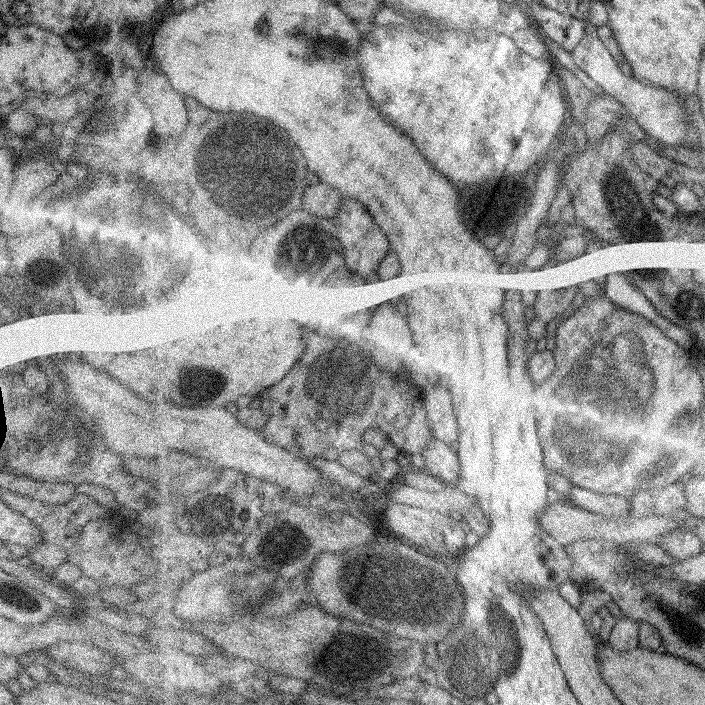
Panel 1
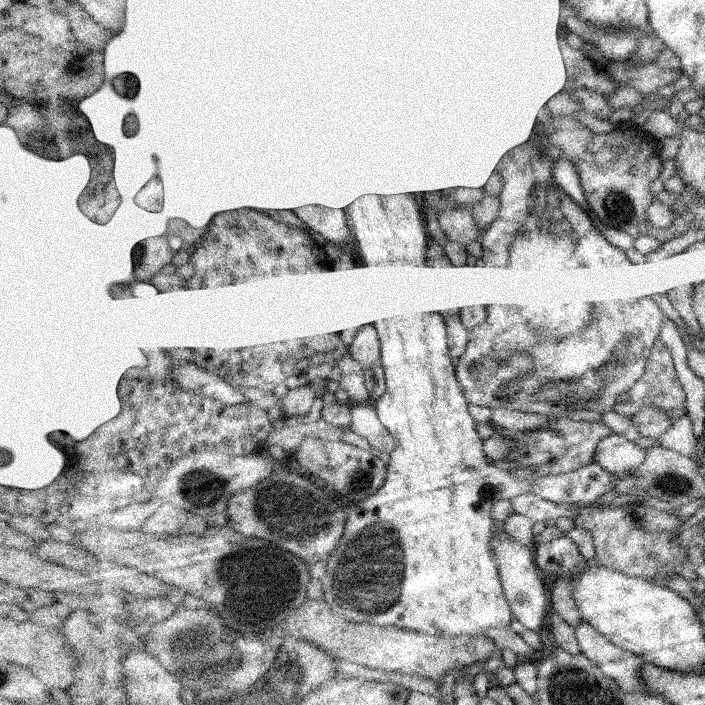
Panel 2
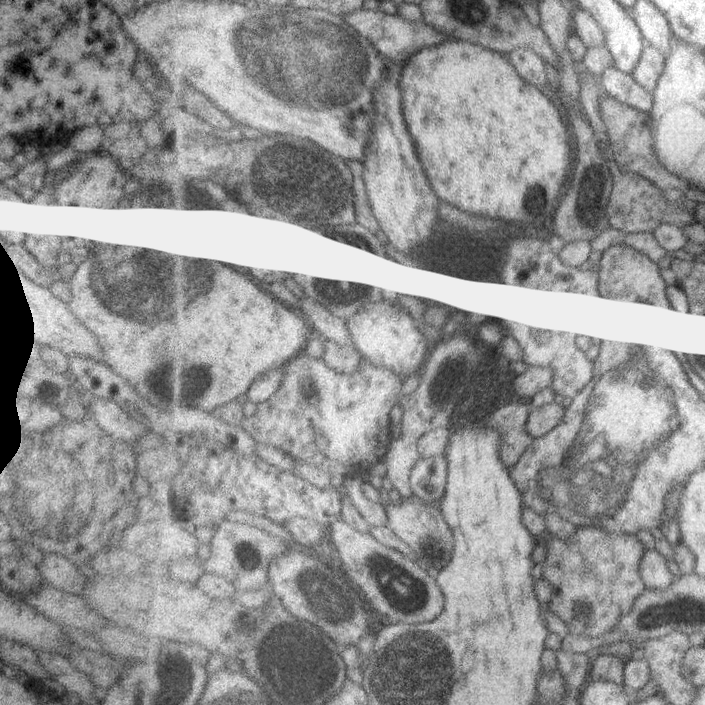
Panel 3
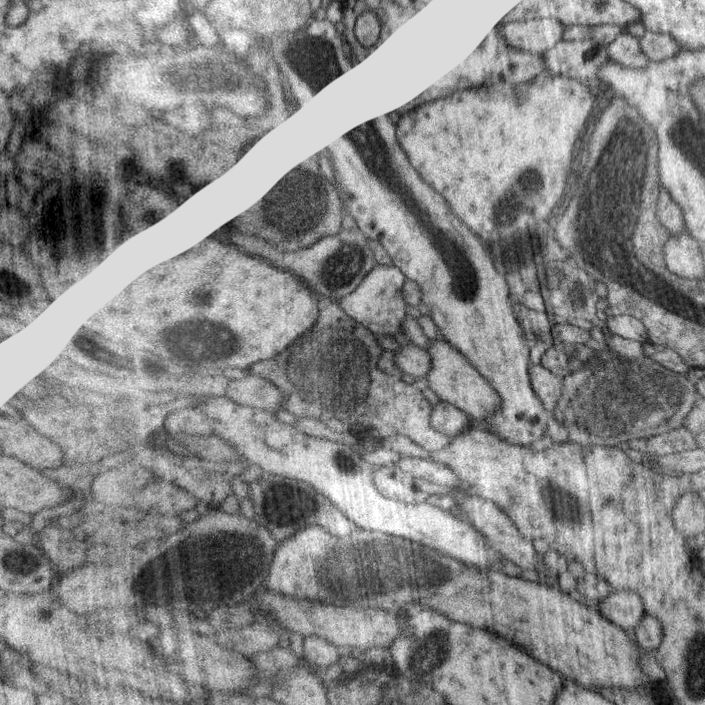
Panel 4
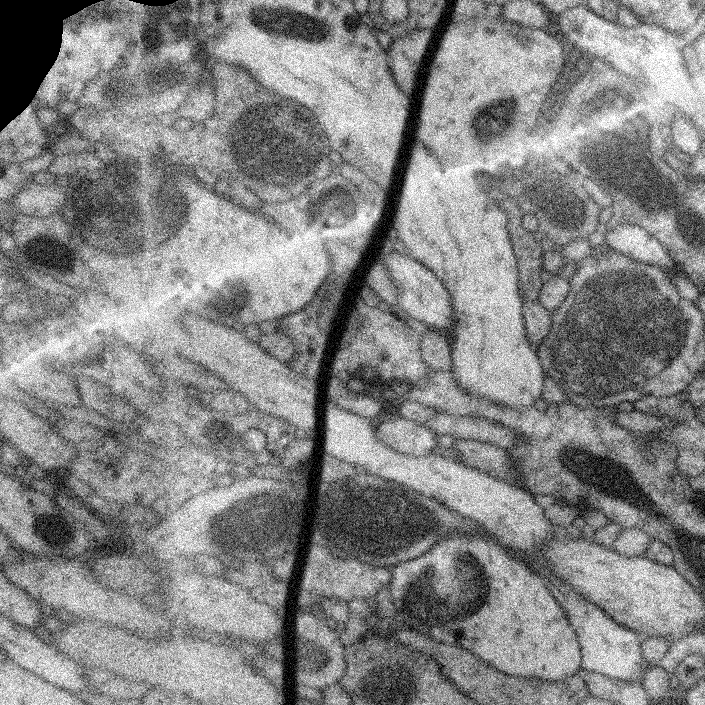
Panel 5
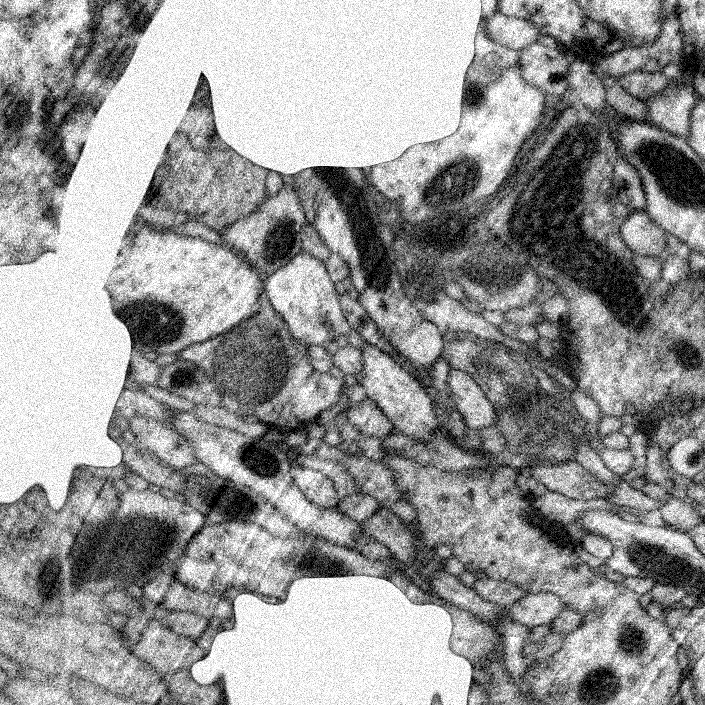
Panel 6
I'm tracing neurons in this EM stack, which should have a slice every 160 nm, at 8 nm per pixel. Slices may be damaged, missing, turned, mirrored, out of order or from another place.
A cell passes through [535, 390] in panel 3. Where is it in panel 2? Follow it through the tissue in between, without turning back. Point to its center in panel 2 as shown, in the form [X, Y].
[461, 227]

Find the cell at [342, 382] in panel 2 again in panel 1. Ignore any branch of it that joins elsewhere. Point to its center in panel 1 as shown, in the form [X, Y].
[441, 462]

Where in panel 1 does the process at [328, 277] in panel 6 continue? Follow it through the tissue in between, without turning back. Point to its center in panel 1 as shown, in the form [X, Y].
[366, 247]

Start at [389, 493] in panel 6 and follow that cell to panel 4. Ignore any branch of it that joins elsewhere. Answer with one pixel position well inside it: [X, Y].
[421, 468]

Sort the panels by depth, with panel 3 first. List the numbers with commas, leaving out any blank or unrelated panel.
3, 2, 1, 5, 4, 6

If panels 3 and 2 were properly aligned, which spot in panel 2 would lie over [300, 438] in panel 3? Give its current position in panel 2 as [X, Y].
[243, 357]

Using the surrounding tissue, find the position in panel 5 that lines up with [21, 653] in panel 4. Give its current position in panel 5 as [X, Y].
[86, 627]

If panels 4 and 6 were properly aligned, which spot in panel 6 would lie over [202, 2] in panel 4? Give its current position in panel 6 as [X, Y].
[101, 2]

